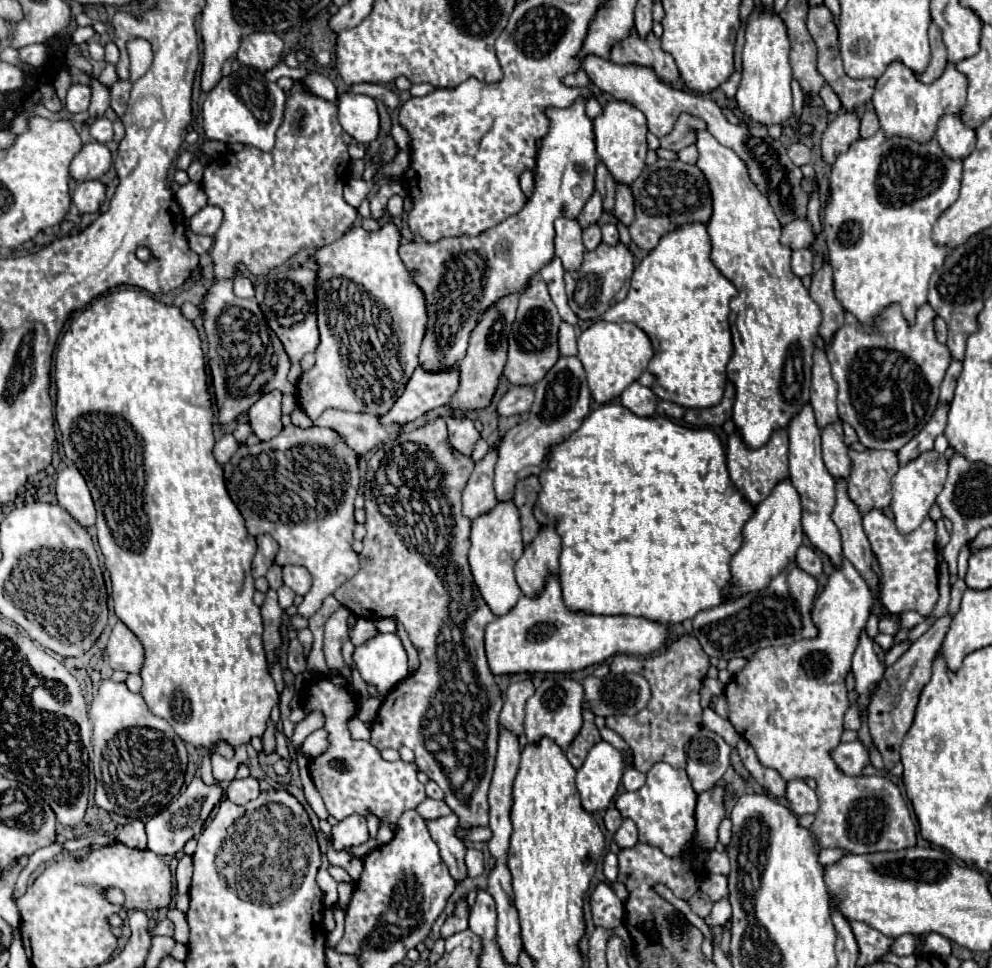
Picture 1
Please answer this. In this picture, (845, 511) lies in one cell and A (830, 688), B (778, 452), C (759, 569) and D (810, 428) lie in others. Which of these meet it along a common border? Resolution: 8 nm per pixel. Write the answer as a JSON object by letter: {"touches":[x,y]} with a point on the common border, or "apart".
{"A":{"touches":[859,572]},"B":"apart","C":"apart","D":{"touches":[834,522]}}

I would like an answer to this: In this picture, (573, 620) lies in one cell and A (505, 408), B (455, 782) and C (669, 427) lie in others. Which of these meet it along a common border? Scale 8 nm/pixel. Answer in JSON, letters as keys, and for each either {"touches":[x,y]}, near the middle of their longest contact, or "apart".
{"A":"apart","B":{"touches":[485,648]},"C":{"touches":[603,614]}}

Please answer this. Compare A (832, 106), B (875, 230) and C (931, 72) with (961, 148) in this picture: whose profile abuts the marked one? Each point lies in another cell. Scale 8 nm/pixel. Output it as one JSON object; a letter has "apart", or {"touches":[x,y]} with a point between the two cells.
{"A":"apart","B":{"touches":[946,152]},"C":"apart"}

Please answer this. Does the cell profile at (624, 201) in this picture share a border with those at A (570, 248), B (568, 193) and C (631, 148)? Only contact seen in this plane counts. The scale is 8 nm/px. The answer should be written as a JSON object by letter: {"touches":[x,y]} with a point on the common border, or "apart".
{"A":"apart","B":"apart","C":{"touches":[624,182]}}

